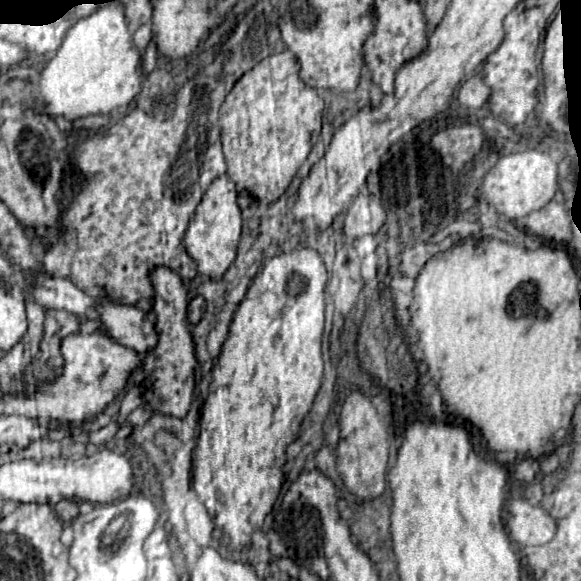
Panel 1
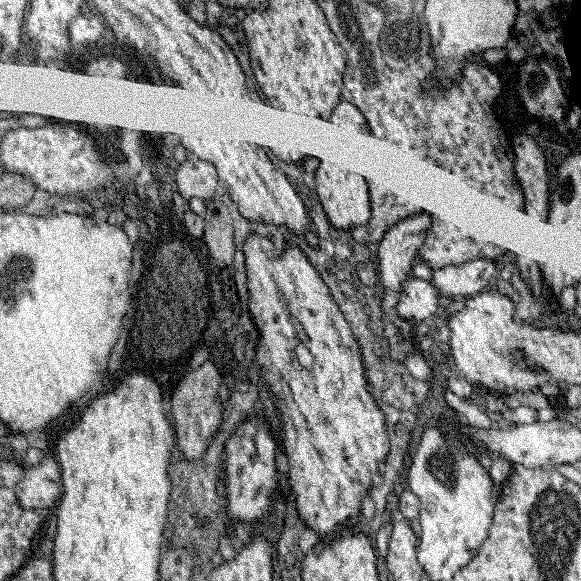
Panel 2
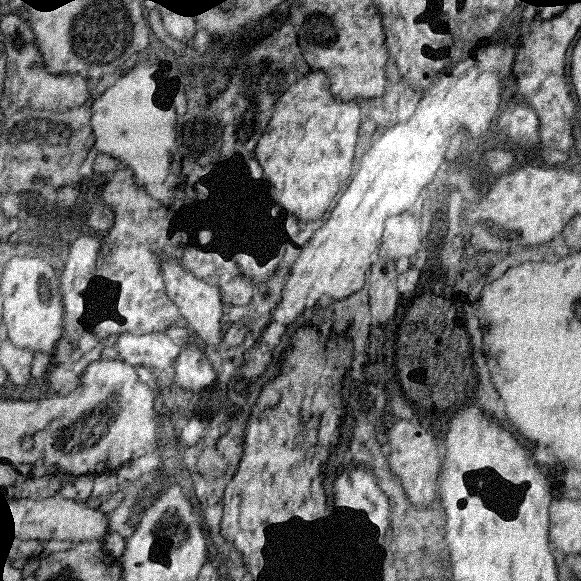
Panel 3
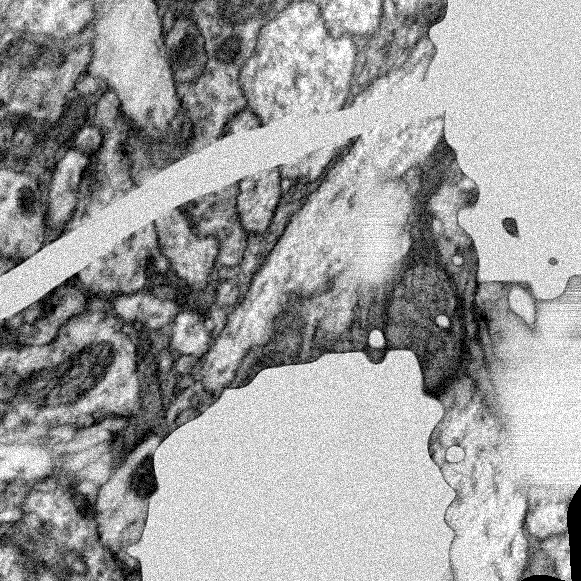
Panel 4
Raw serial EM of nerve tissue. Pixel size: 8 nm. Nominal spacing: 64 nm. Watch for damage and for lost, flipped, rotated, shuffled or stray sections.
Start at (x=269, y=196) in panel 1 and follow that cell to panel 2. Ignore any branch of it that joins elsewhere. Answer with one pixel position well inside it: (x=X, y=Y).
(x=299, y=63)

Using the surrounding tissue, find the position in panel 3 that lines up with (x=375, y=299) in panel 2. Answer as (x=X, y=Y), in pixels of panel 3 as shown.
(x=230, y=364)

